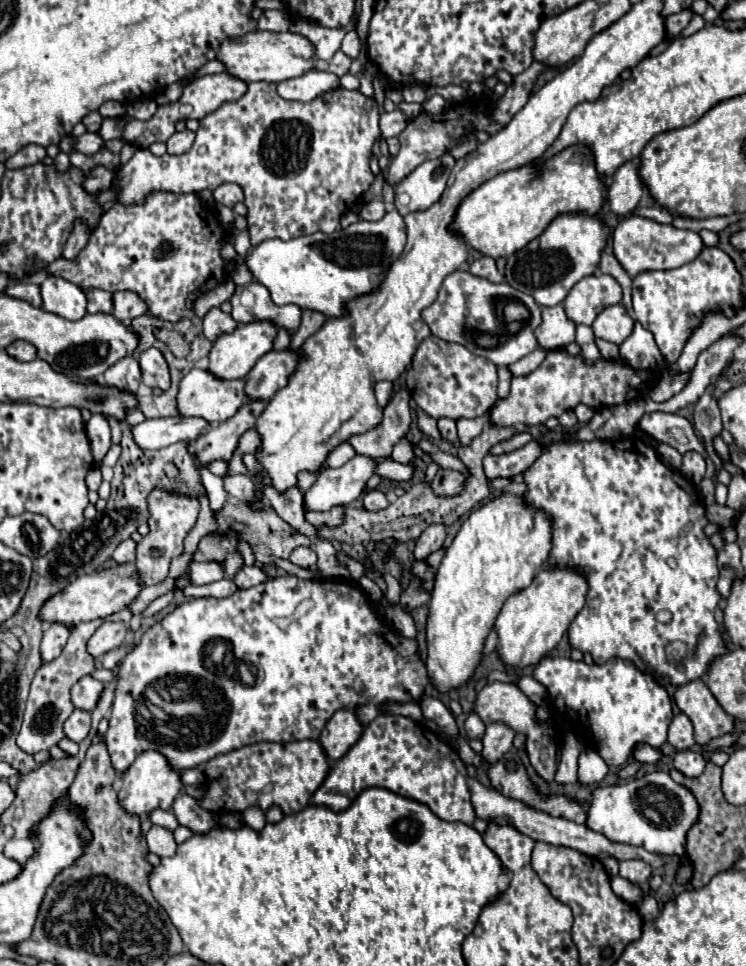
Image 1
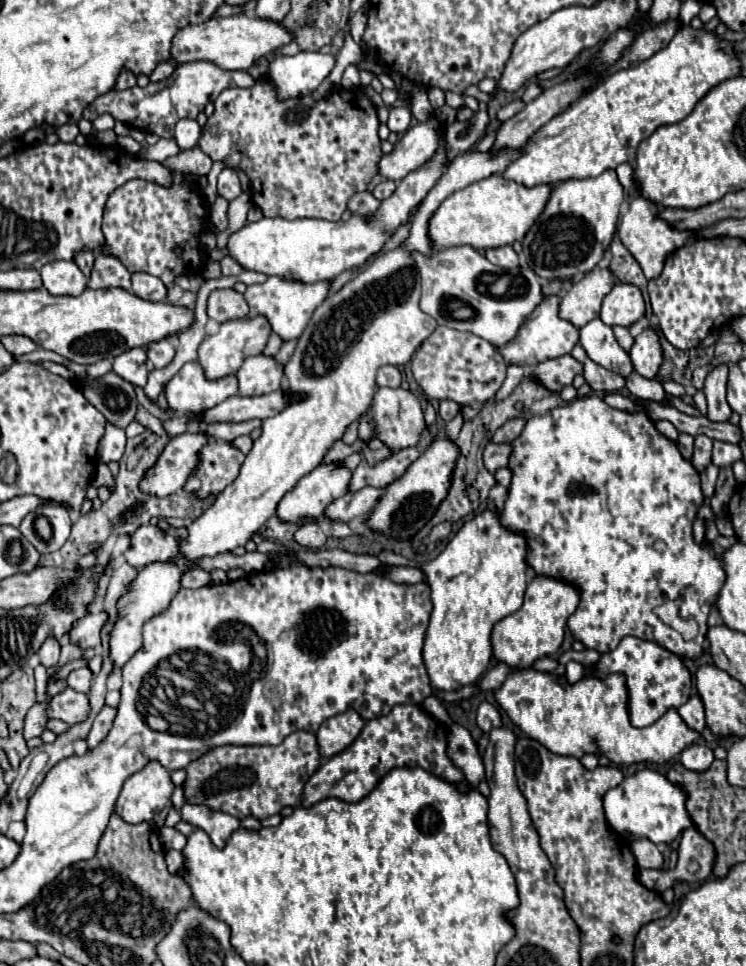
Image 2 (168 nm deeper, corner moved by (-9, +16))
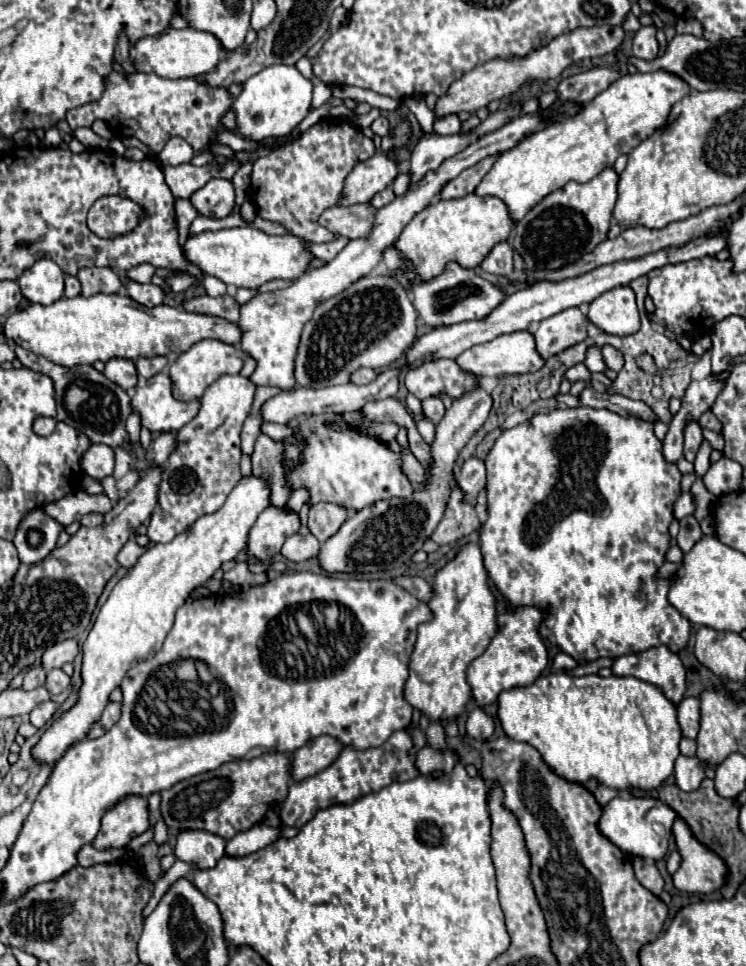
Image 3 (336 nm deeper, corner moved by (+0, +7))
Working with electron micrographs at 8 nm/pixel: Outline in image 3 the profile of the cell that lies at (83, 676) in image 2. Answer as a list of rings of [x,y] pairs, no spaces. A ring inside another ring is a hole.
[[[52,669],[48,671],[46,675],[46,689],[52,693],[52,695],[58,695],[62,691],[66,691],[70,685],[70,677],[62,671],[62,669]]]

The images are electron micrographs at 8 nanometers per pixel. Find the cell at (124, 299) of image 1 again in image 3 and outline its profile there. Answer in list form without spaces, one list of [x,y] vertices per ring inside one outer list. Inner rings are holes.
[[[128,281],[128,283],[126,283],[126,291],[128,291],[128,295],[130,295],[134,301],[138,301],[138,303],[142,303],[142,305],[148,305],[148,307],[156,307],[156,305],[160,305],[162,299],[164,299],[164,291],[162,291],[158,285],[154,285],[154,283],[142,285],[142,283]]]

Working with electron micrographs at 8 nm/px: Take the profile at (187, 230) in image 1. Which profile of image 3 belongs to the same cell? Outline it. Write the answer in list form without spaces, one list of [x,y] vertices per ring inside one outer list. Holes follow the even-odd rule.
[[[102,197],[88,213],[88,227],[98,237],[116,237],[128,233],[140,221],[140,207],[122,197]]]

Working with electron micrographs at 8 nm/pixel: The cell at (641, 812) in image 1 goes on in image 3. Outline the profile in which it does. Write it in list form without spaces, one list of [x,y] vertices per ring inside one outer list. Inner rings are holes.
[[[651,796],[630,797],[630,799],[614,797],[604,807],[604,813],[600,819],[600,831],[624,853],[658,861],[658,859],[664,859],[668,853],[668,843],[670,843],[672,823],[674,823],[672,817],[676,817],[676,813],[669,815],[671,811],[669,809],[668,805]]]

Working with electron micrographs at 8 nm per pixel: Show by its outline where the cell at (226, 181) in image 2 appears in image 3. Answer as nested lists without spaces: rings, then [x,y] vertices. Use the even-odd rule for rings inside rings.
[[[210,179],[190,195],[190,203],[200,217],[224,219],[234,211],[234,187],[226,179]]]

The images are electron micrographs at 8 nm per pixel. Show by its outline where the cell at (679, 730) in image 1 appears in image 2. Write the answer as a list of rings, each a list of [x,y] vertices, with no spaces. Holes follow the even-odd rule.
[[[691,696],[683,706],[677,708],[677,712],[691,730],[701,732],[705,728],[705,712],[703,712],[703,702],[699,696]]]

